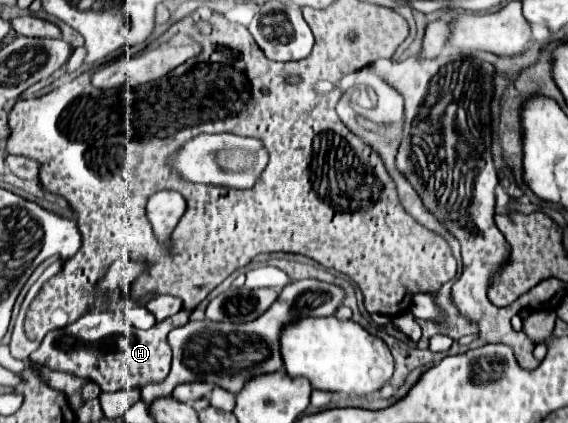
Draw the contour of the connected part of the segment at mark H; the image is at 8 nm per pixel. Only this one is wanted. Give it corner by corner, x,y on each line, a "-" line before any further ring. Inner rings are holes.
182,308
172,318
154,324
150,330
136,330
130,326
122,312
86,312
76,322
52,330
44,336
40,348
32,352
30,360
56,370
74,374
84,380
96,382
104,392
116,392
122,388
142,388
150,382
162,382
170,372
172,350
168,346
168,332
190,320
190,310

